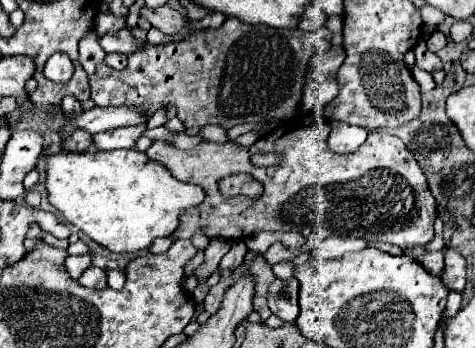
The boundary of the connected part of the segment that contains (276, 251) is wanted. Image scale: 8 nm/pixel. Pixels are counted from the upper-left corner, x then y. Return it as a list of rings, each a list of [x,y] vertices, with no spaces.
[[[274,243],[270,245],[270,249],[264,253],[264,259],[270,263],[270,265],[276,265],[276,263],[282,263],[282,261],[294,261],[294,257],[298,255],[300,251],[290,251],[286,247],[282,247],[282,243]]]

